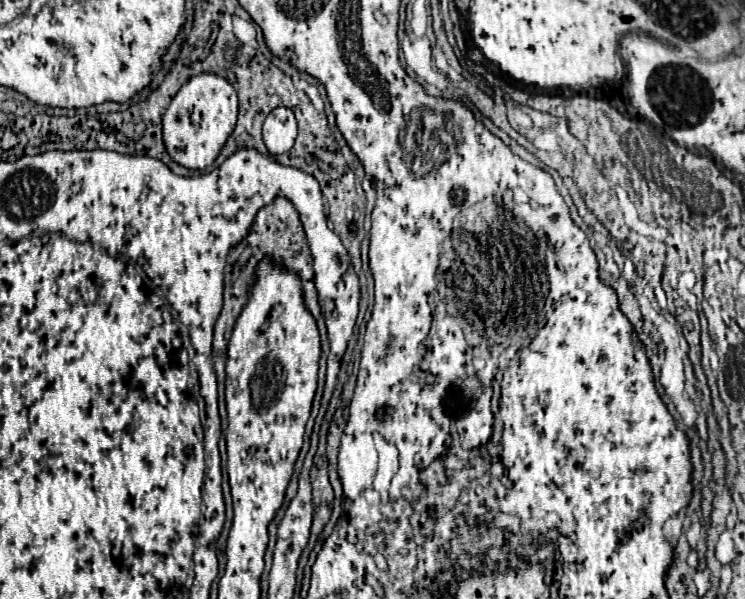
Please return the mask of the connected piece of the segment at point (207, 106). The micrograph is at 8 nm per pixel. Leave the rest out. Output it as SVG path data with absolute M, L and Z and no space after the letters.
M198 74L190 78L172 98L168 110L162 116L162 134L170 158L190 170L208 168L226 144L226 138L232 134L236 116L236 90L228 84L226 78L216 74Z

